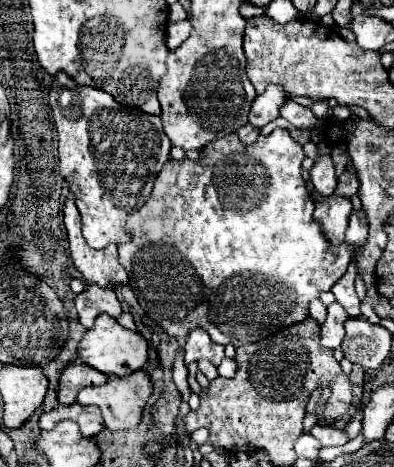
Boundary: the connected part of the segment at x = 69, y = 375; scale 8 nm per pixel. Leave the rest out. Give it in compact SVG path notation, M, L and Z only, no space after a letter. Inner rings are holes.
M71 362L59 380L59 388L57 388L57 400L59 404L73 404L75 396L81 388L85 386L101 386L105 384L105 374L97 372L95 368L83 364L83 362Z

